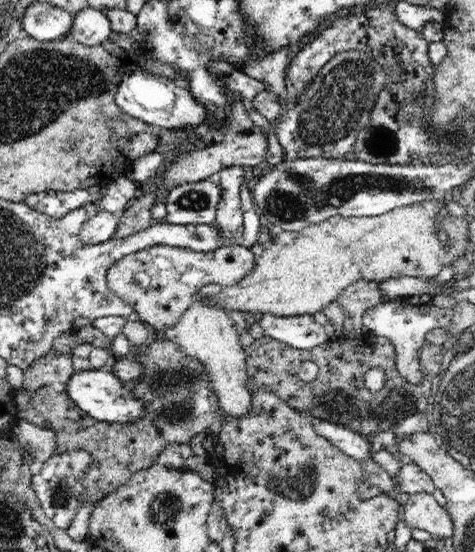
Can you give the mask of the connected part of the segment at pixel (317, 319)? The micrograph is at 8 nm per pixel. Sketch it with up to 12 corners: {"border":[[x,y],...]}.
{"border":[[323,311],[258,319],[266,335],[298,350],[334,337]]}

